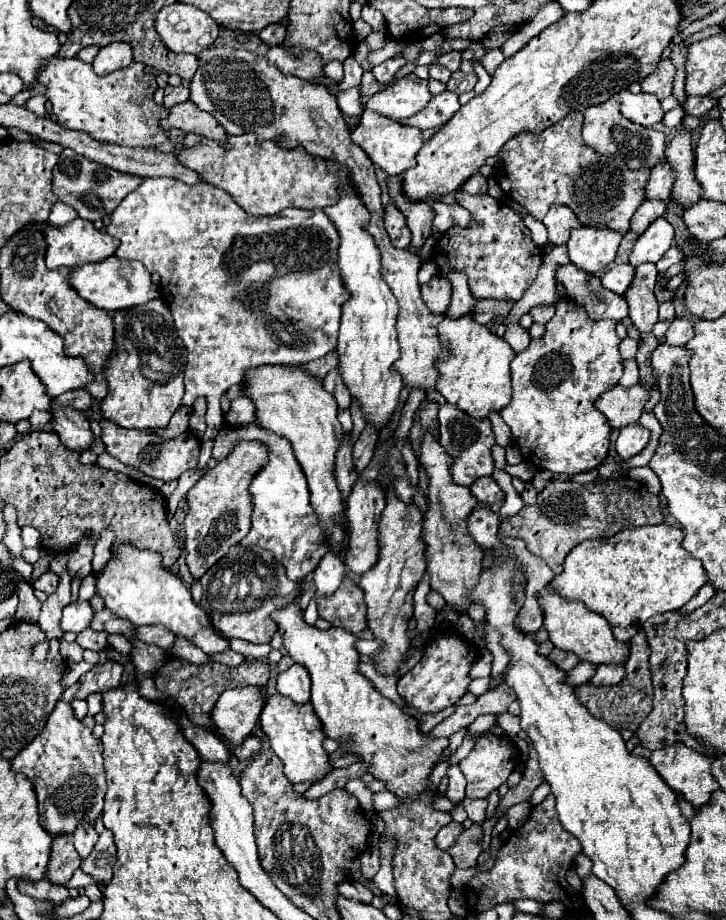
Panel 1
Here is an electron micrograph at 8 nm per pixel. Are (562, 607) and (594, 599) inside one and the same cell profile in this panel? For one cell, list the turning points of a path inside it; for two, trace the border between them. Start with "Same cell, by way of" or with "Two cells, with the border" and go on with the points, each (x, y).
Two cells, with the border (550, 583), (562, 596), (580, 600), (590, 612), (603, 616), (612, 627), (613, 637), (618, 642), (628, 644)

